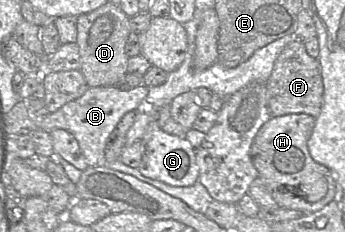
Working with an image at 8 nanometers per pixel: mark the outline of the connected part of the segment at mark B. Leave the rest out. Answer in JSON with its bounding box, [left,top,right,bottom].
[36,84,148,166]

